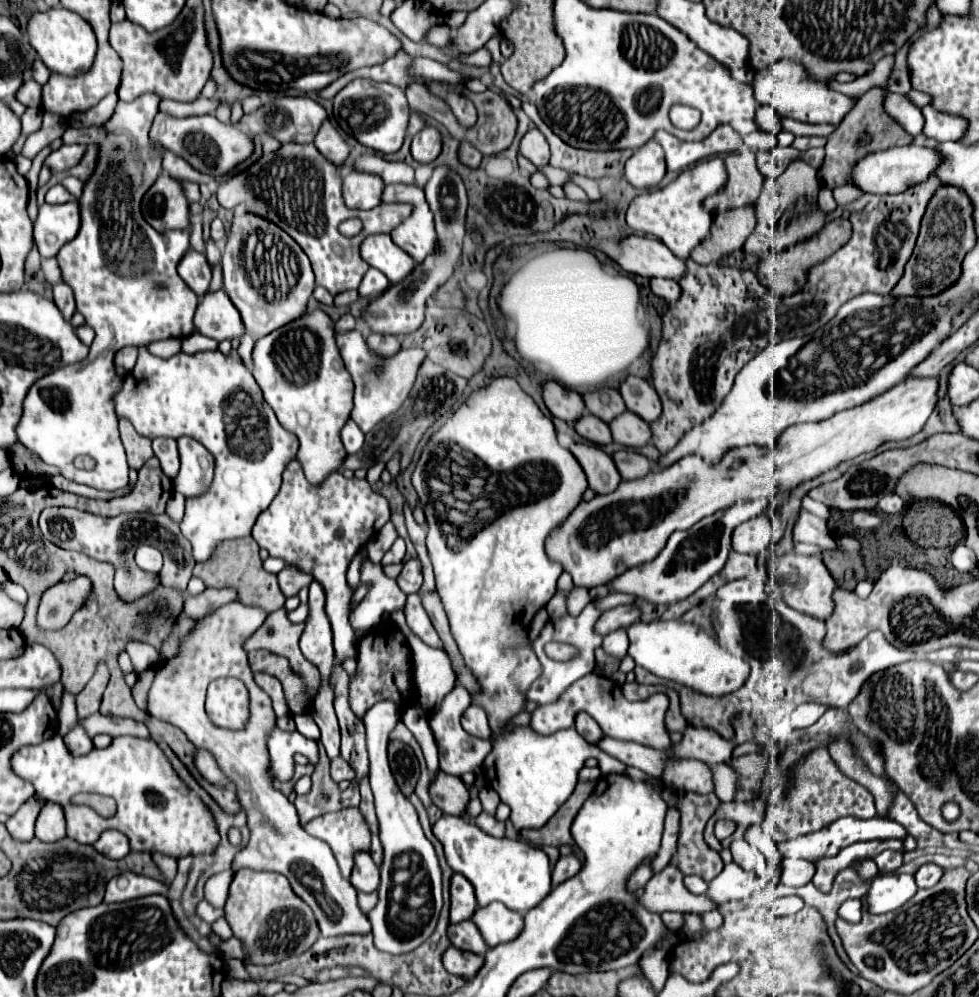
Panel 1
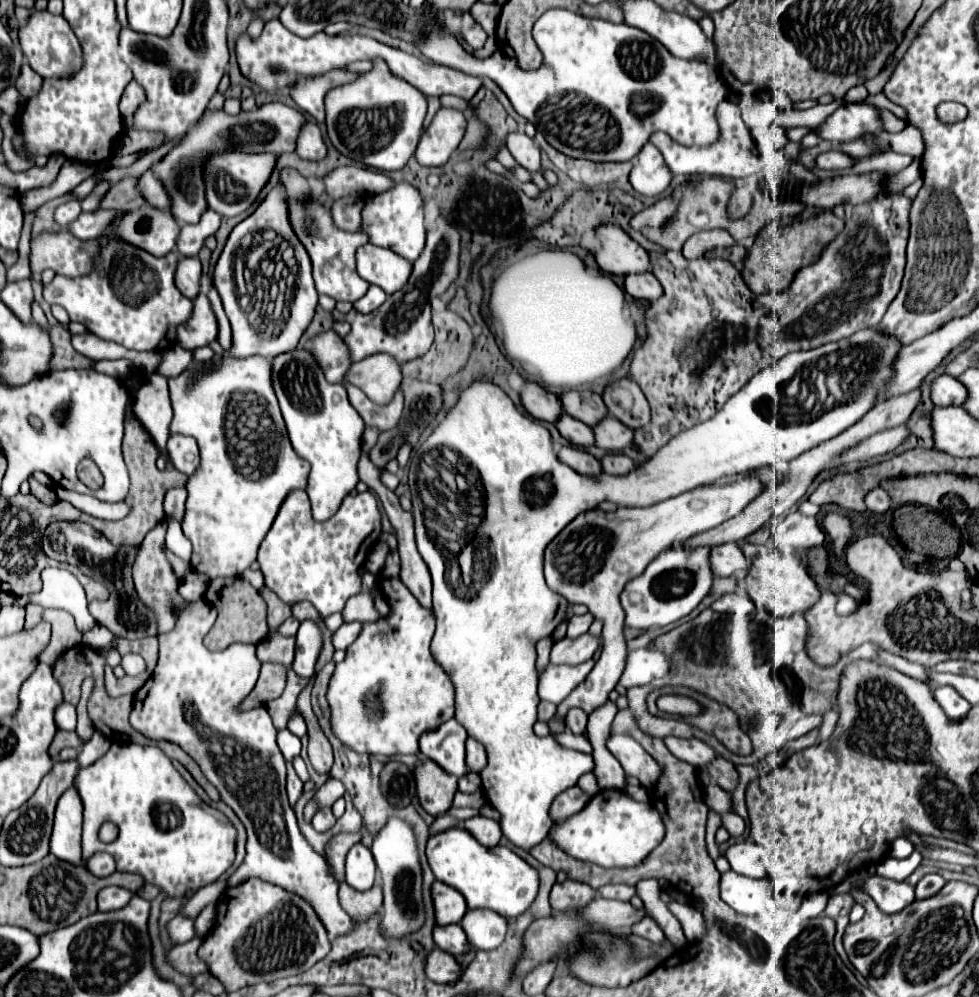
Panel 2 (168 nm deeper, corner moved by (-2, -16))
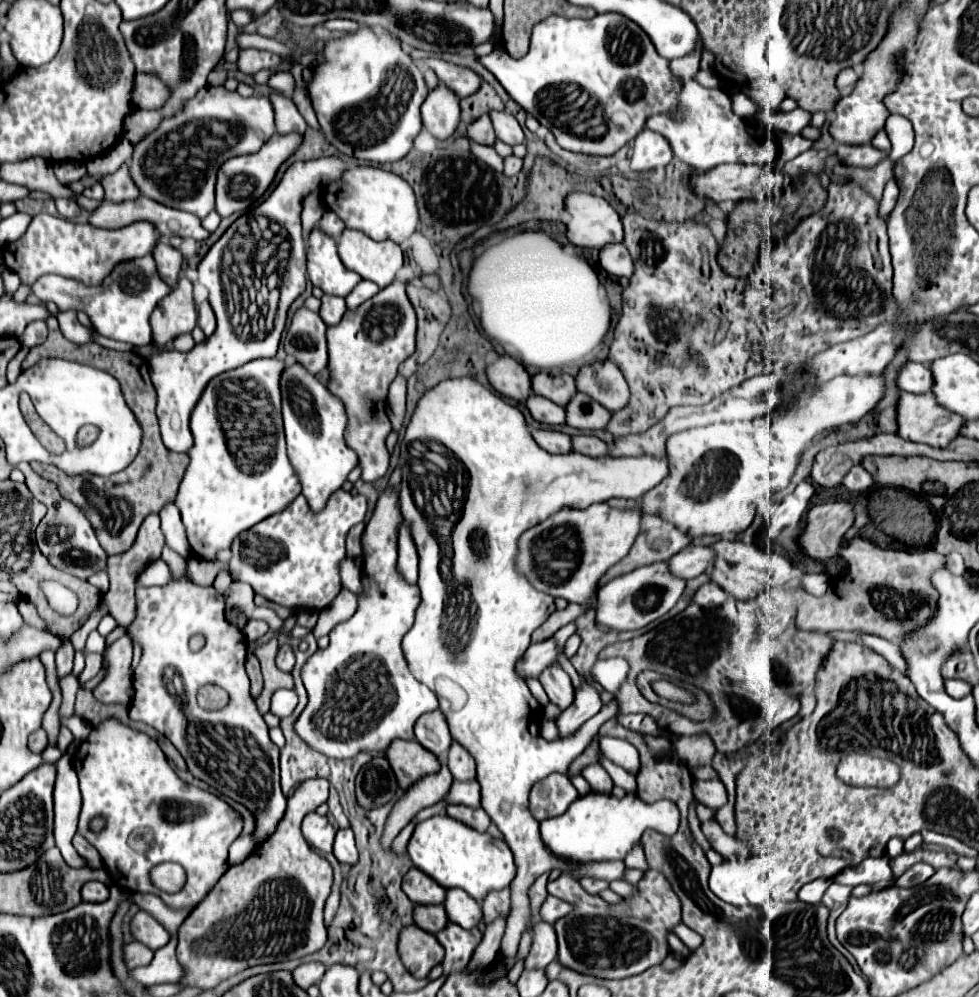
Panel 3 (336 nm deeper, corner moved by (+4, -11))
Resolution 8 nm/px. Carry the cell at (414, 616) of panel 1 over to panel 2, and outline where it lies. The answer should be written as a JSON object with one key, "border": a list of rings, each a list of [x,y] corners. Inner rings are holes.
{"border":[[[389,552],[387,564],[377,574],[377,588],[381,596],[387,596],[391,608],[389,616],[381,616],[375,622],[363,622],[363,628],[353,644],[345,650],[345,660],[335,664],[333,676],[327,686],[327,702],[331,708],[331,732],[335,738],[359,754],[419,754],[419,736],[427,730],[435,730],[455,714],[455,694],[449,676],[435,664],[429,642],[435,632],[435,616],[415,600],[407,586],[399,580],[399,554]]]}

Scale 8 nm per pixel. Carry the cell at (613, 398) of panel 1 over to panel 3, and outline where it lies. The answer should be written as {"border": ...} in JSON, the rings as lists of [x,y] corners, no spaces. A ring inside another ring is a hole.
{"border":[[[537,373],[531,379],[533,379],[533,393],[535,395],[541,395],[561,407],[565,407],[569,403],[569,399],[573,399],[573,395],[577,395],[575,377],[571,377],[567,373],[559,373],[559,375]]]}

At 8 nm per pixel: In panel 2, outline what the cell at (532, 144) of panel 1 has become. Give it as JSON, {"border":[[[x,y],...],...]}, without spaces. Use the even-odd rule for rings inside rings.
{"border":[[[525,132],[507,134],[507,148],[511,156],[517,160],[517,164],[521,164],[523,168],[533,170],[533,172],[541,168],[541,160],[539,160],[541,150],[533,142],[533,138],[529,138]]]}

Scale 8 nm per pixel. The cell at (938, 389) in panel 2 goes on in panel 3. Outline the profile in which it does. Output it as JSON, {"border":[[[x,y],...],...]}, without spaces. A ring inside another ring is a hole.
{"border":[[[907,363],[897,379],[899,389],[909,393],[929,393],[933,391],[933,373],[927,365],[921,363]]]}

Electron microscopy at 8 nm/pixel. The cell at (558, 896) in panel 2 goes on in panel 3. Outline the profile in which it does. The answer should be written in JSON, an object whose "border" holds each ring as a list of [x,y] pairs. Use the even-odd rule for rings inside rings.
{"border":[[[655,869],[645,873],[637,889],[639,895],[625,899],[621,905],[609,905],[601,897],[589,895],[569,873],[549,881],[547,891],[553,897],[573,903],[574,907],[571,914],[554,924],[559,943],[559,963],[577,973],[601,979],[631,977],[661,963],[669,955],[665,937],[677,923],[681,923],[681,901],[677,899],[677,893],[673,893],[673,887],[669,887],[665,875]],[[579,917],[585,917],[585,929],[567,929],[573,919]]]}

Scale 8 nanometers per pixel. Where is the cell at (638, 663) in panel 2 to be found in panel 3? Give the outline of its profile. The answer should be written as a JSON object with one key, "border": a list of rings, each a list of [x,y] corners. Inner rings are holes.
{"border":[[[611,657],[611,659],[599,659],[595,667],[591,669],[595,681],[609,693],[617,693],[619,685],[629,675],[629,663],[623,657]]]}

